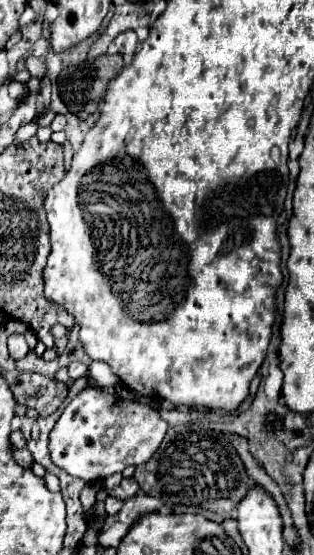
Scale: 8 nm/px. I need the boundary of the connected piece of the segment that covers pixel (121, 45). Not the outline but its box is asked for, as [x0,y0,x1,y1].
[114,31,138,53]

